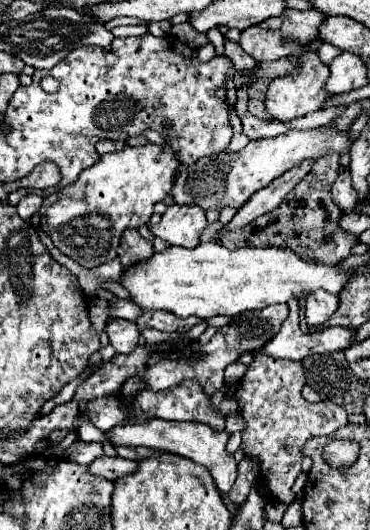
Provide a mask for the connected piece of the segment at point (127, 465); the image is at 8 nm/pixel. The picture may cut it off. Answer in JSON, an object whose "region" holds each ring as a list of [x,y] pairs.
{"region":[[[104,455],[96,461],[92,461],[88,469],[94,475],[100,475],[100,477],[114,481],[114,479],[120,479],[120,477],[134,473],[138,469],[138,461],[128,461],[128,459],[122,459],[122,457],[106,457]]]}

